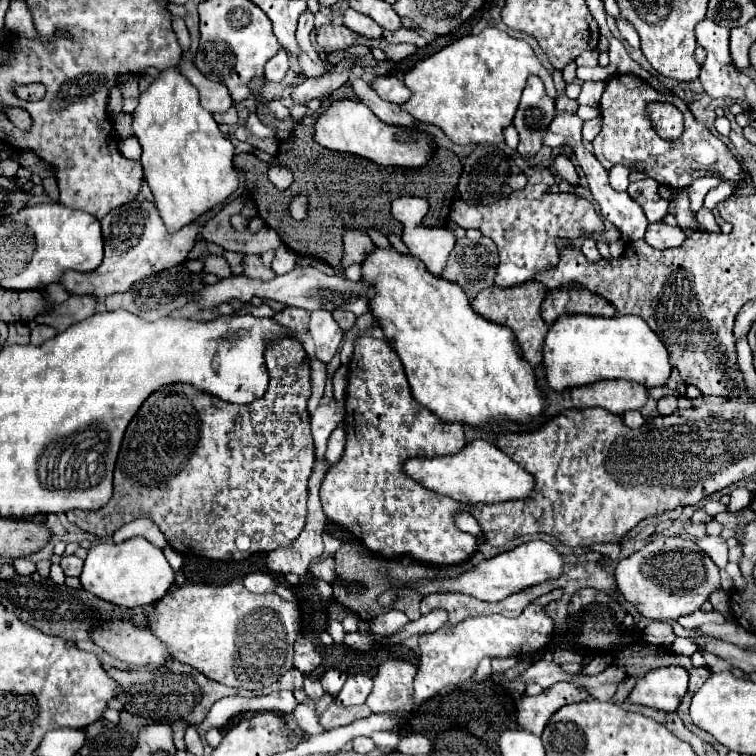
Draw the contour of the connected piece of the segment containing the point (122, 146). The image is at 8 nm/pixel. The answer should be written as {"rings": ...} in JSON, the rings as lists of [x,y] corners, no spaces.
{"rings":[[[127,137],[127,139],[119,141],[119,151],[123,157],[127,157],[131,161],[139,161],[139,157],[141,157],[141,145],[135,137]]]}

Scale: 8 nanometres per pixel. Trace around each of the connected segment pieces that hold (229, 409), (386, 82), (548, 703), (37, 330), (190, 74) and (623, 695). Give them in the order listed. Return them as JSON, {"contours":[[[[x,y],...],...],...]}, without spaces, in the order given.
{"contours":[[[[279,337],[279,339],[269,343],[269,347],[265,351],[265,361],[267,361],[267,369],[269,369],[269,387],[261,399],[247,403],[247,405],[233,405],[233,403],[221,401],[213,395],[207,395],[207,393],[203,393],[191,385],[183,385],[183,383],[167,385],[167,387],[161,387],[159,391],[155,391],[141,405],[141,409],[137,411],[137,415],[133,417],[133,421],[129,423],[127,431],[125,431],[119,459],[117,459],[117,467],[115,467],[111,501],[97,511],[71,509],[71,511],[67,511],[67,519],[83,531],[89,531],[97,537],[103,537],[103,535],[107,537],[107,535],[113,535],[115,529],[119,529],[121,525],[125,525],[133,519],[149,517],[153,523],[157,523],[157,527],[163,531],[167,543],[175,551],[199,555],[199,557],[207,557],[207,559],[217,559],[217,561],[244,560],[253,553],[269,553],[269,551],[283,547],[283,545],[289,545],[293,539],[297,539],[299,533],[303,531],[305,519],[307,519],[307,481],[309,481],[309,475],[311,475],[311,469],[315,463],[313,439],[311,439],[311,429],[309,429],[309,413],[307,413],[307,399],[311,395],[309,359],[307,359],[303,347],[295,339]]],[[[377,77],[371,85],[379,93],[381,99],[397,103],[397,105],[403,105],[411,97],[411,91],[397,77]]],[[[555,683],[537,697],[521,697],[517,703],[517,723],[535,735],[541,735],[553,713],[569,703],[587,699],[591,699],[591,695],[587,695],[583,687],[571,687],[571,683]]],[[[33,325],[33,329],[31,329],[31,343],[33,345],[43,345],[47,339],[51,339],[55,335],[57,335],[57,331],[53,327],[49,327],[49,325]]],[[[191,61],[181,63],[179,69],[197,87],[197,91],[201,95],[201,105],[209,113],[223,113],[223,111],[227,111],[233,105],[233,99],[231,99],[227,87],[223,87],[221,83],[205,79],[205,75],[201,75]]],[[[626,677],[624,682],[622,681],[617,687],[617,690],[613,696],[614,702],[622,704],[628,698],[636,682],[637,679],[634,677]]]]}

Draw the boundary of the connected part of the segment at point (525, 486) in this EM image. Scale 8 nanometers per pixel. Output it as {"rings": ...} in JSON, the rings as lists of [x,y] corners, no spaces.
{"rings":[[[477,439],[459,455],[447,455],[447,457],[433,457],[433,459],[411,459],[405,465],[405,473],[415,479],[421,485],[427,485],[427,489],[451,497],[467,507],[471,505],[491,505],[491,503],[505,503],[505,501],[519,501],[529,499],[535,479],[529,475],[521,465],[511,461],[503,451],[499,451],[495,445]]]}

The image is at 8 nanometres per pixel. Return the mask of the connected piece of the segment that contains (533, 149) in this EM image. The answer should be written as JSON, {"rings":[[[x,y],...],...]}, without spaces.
{"rings":[[[531,77],[527,87],[523,89],[523,97],[519,109],[515,113],[513,125],[519,133],[519,147],[521,155],[535,155],[543,147],[543,135],[549,123],[555,117],[555,101],[545,93],[543,81]]]}

